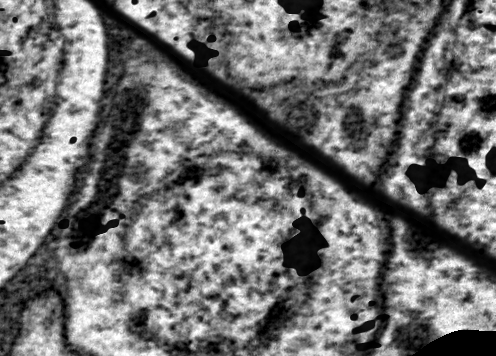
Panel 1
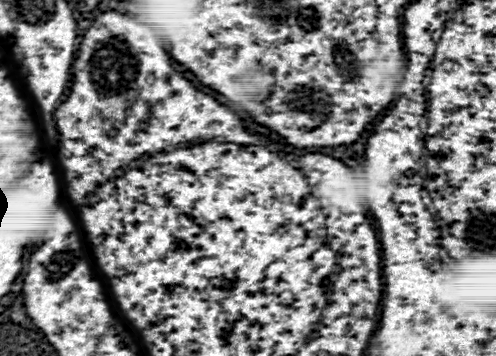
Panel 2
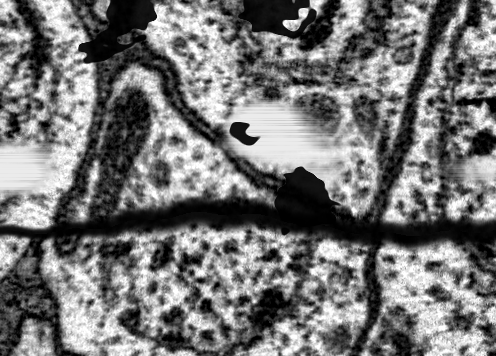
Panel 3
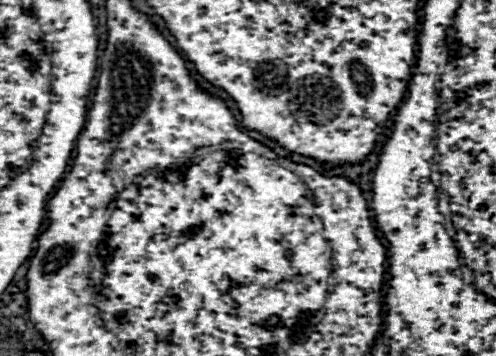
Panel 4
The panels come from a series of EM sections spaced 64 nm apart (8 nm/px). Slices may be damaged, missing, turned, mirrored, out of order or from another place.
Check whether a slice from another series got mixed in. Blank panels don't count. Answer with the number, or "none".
none

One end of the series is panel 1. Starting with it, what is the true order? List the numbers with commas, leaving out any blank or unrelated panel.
1, 3, 4, 2

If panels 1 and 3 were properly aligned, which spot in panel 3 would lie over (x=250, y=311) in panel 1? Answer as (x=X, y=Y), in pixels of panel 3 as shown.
(x=242, y=297)

